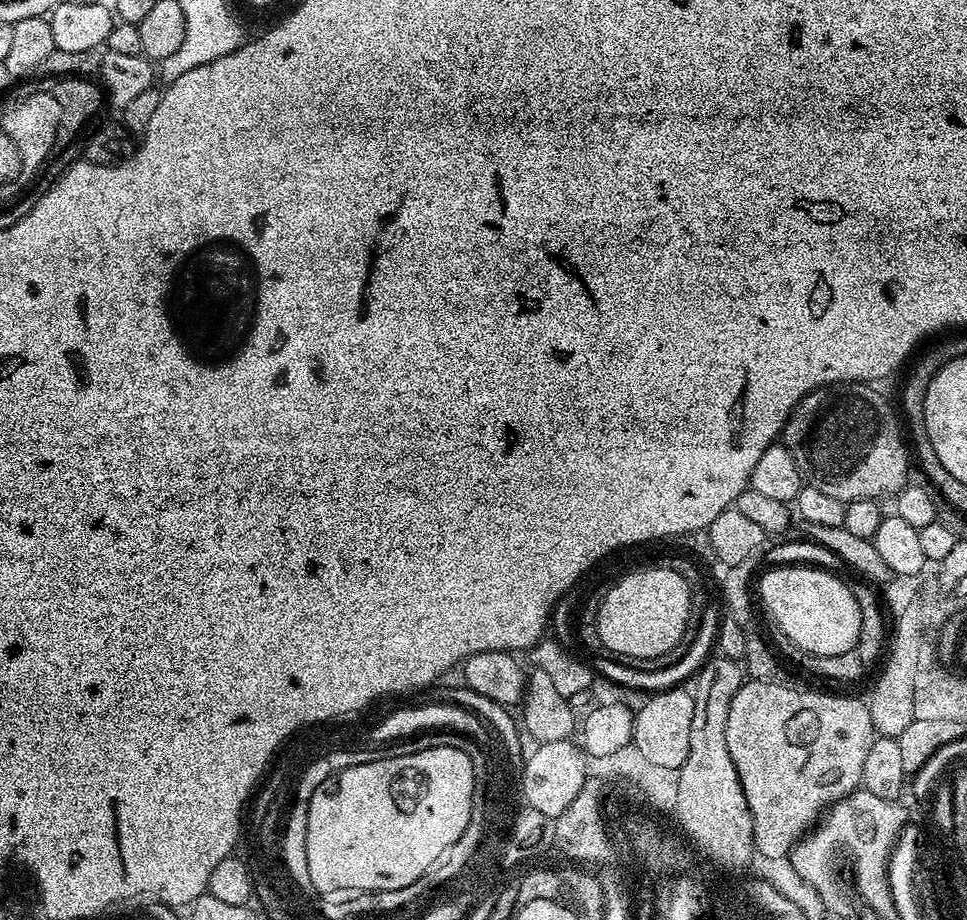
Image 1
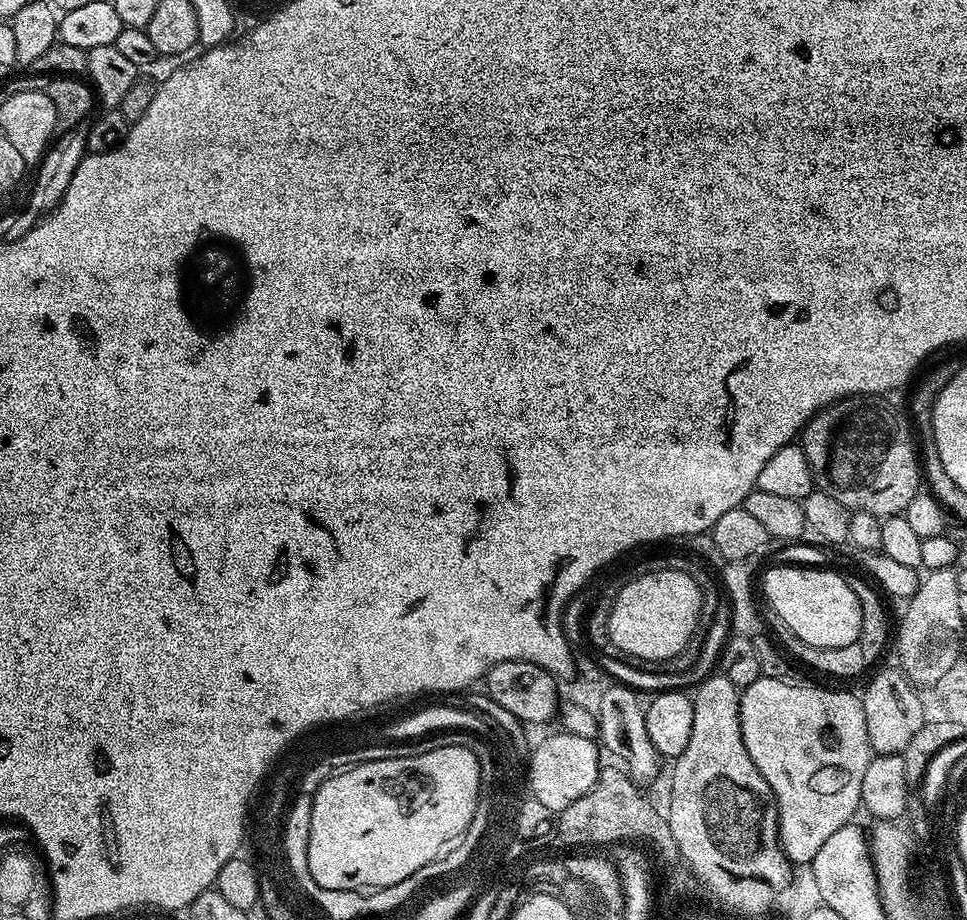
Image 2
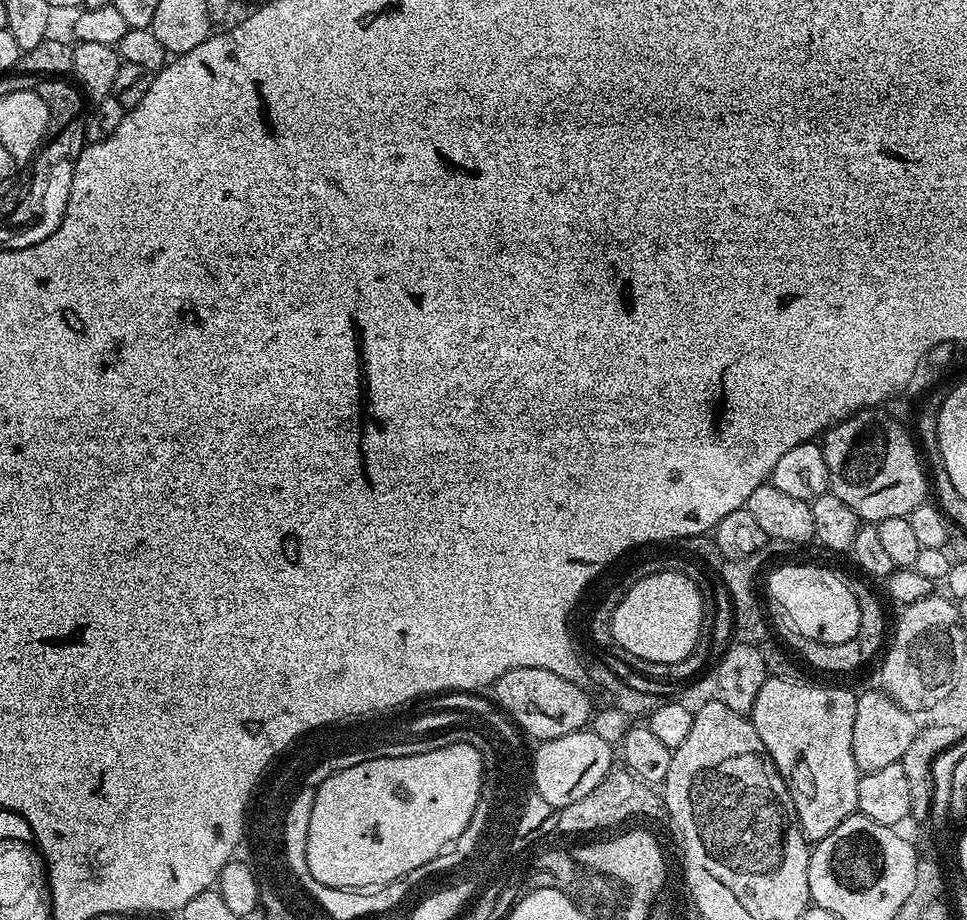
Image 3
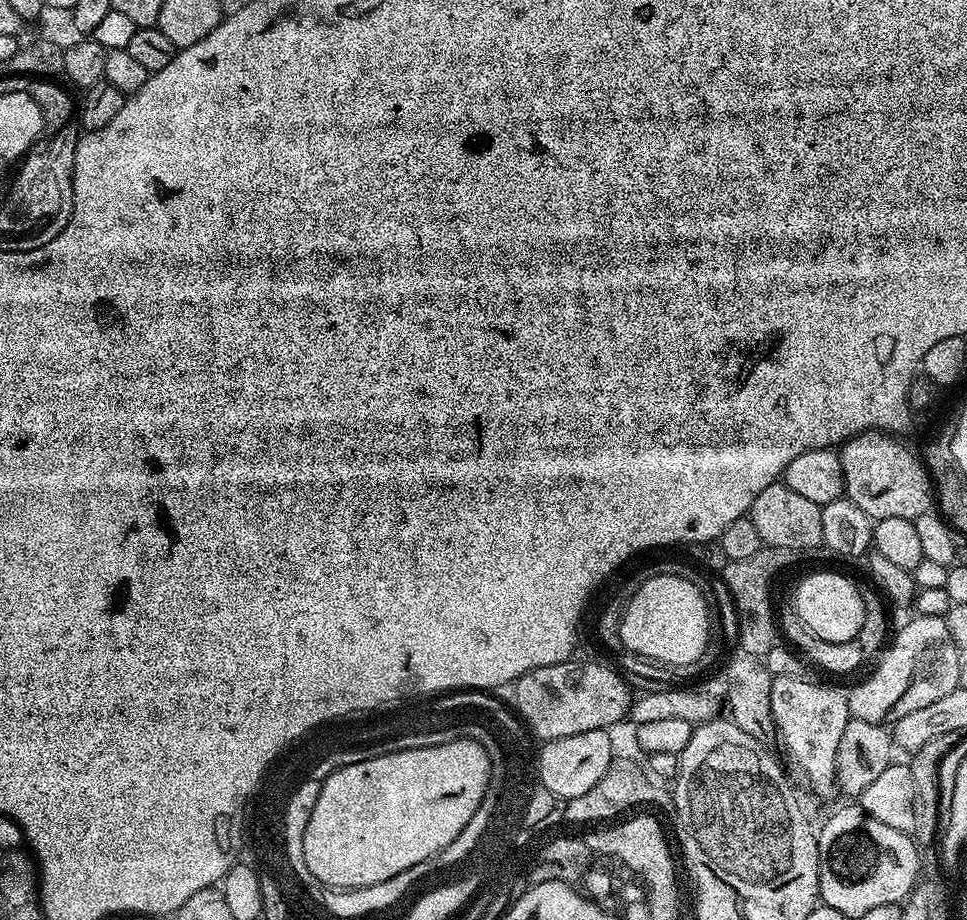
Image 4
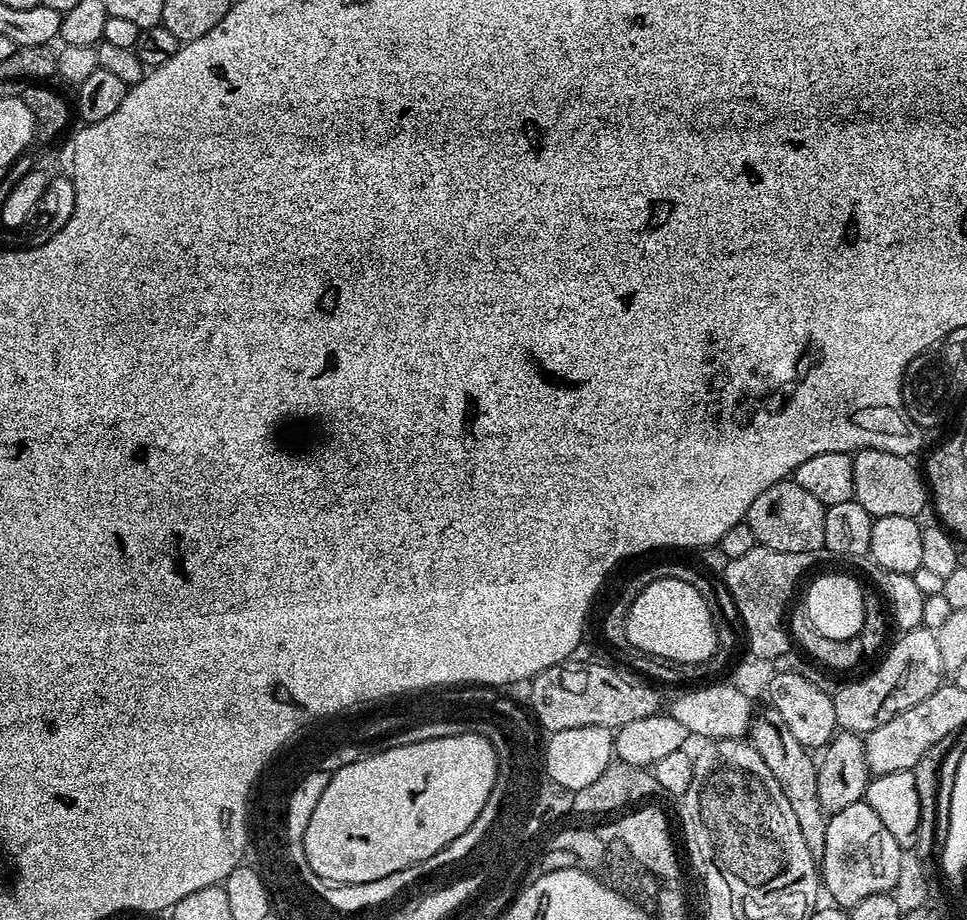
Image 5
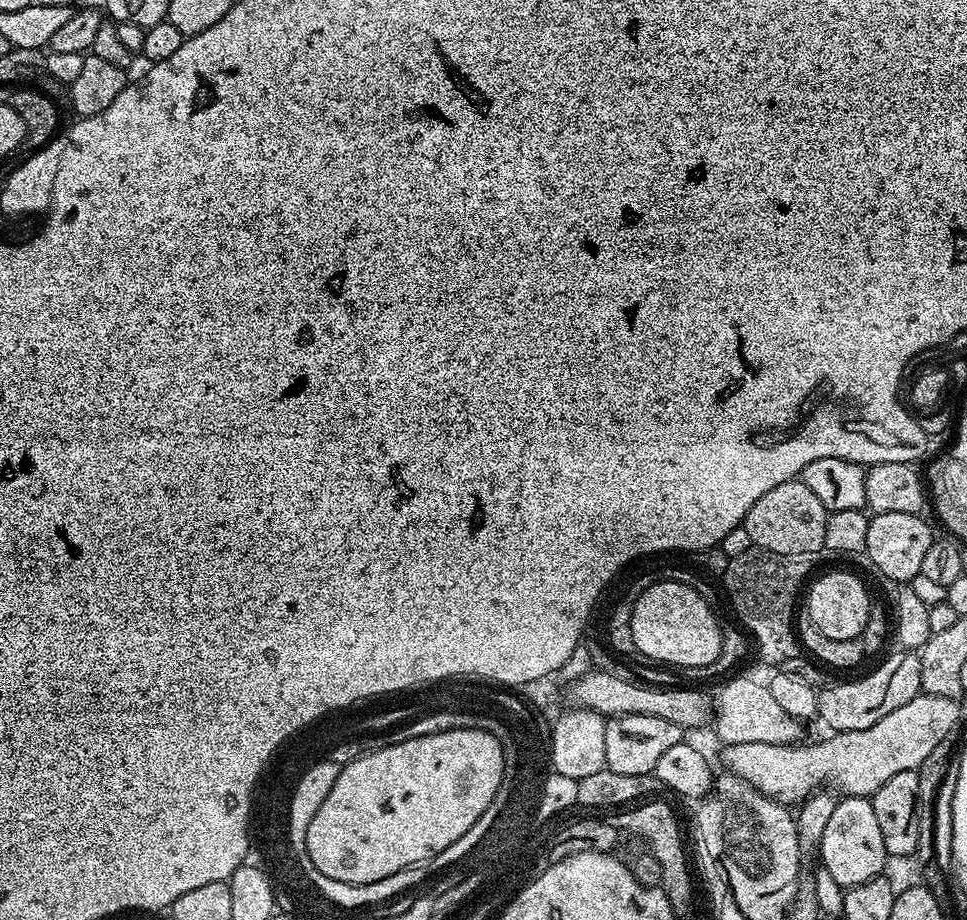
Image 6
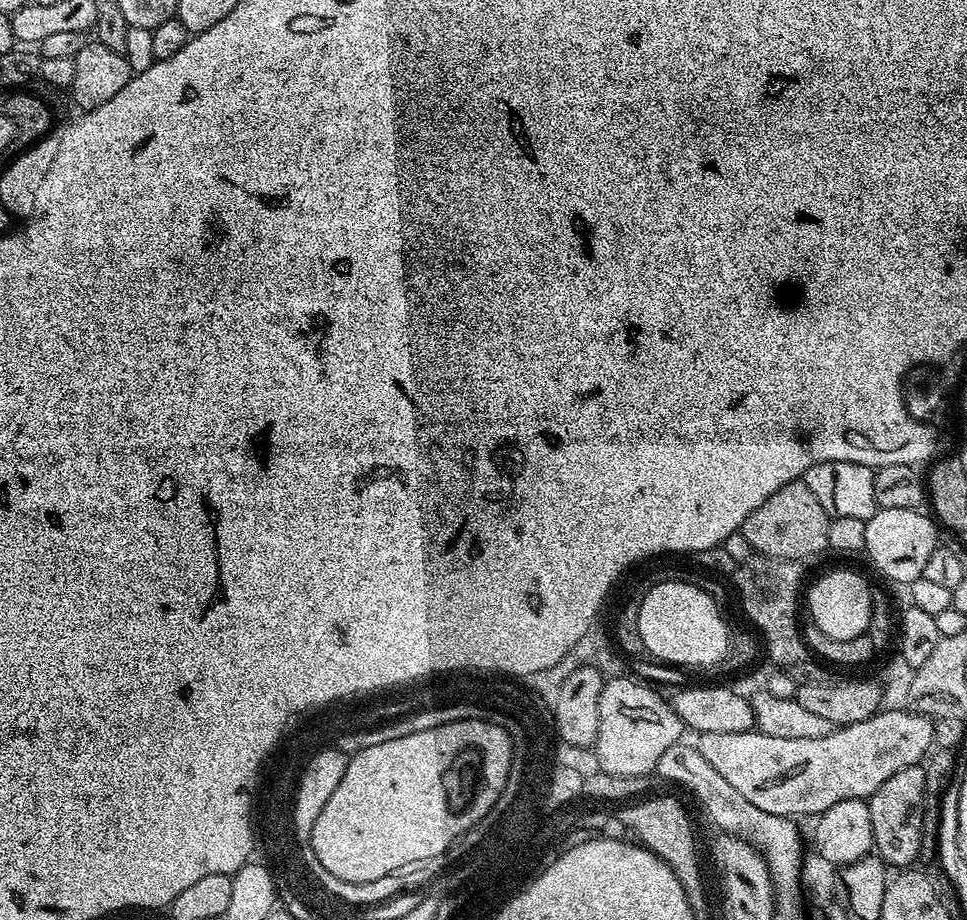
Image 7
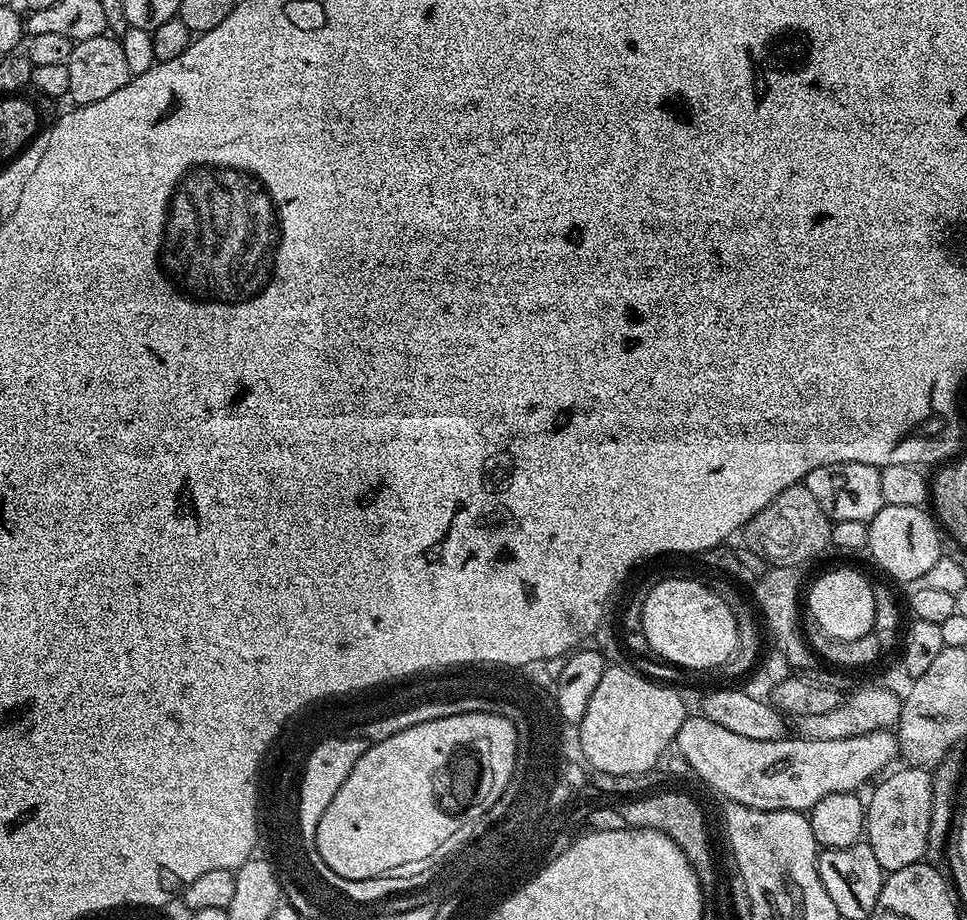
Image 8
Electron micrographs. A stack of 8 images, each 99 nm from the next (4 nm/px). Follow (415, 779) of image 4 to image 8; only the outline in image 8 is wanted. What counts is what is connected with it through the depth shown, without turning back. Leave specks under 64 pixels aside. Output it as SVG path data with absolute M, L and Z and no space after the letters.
M496 713L453 714L450 717L435 718L434 721L420 722L406 730L398 730L398 734L393 734L390 738L370 746L362 754L362 758L358 758L358 762L354 762L354 770L350 770L350 778L346 778L346 782L342 782L338 794L334 794L330 806L322 814L322 822L318 822L316 834L318 854L322 854L322 858L330 865L330 870L335 870L340 875L341 880L375 880L378 876L396 874L401 870L423 865L425 862L431 861L441 850L447 849L465 829L480 820L498 802L503 791L506 790L506 786L512 781L512 775L516 769L516 758L515 726L511 720L500 717Z

